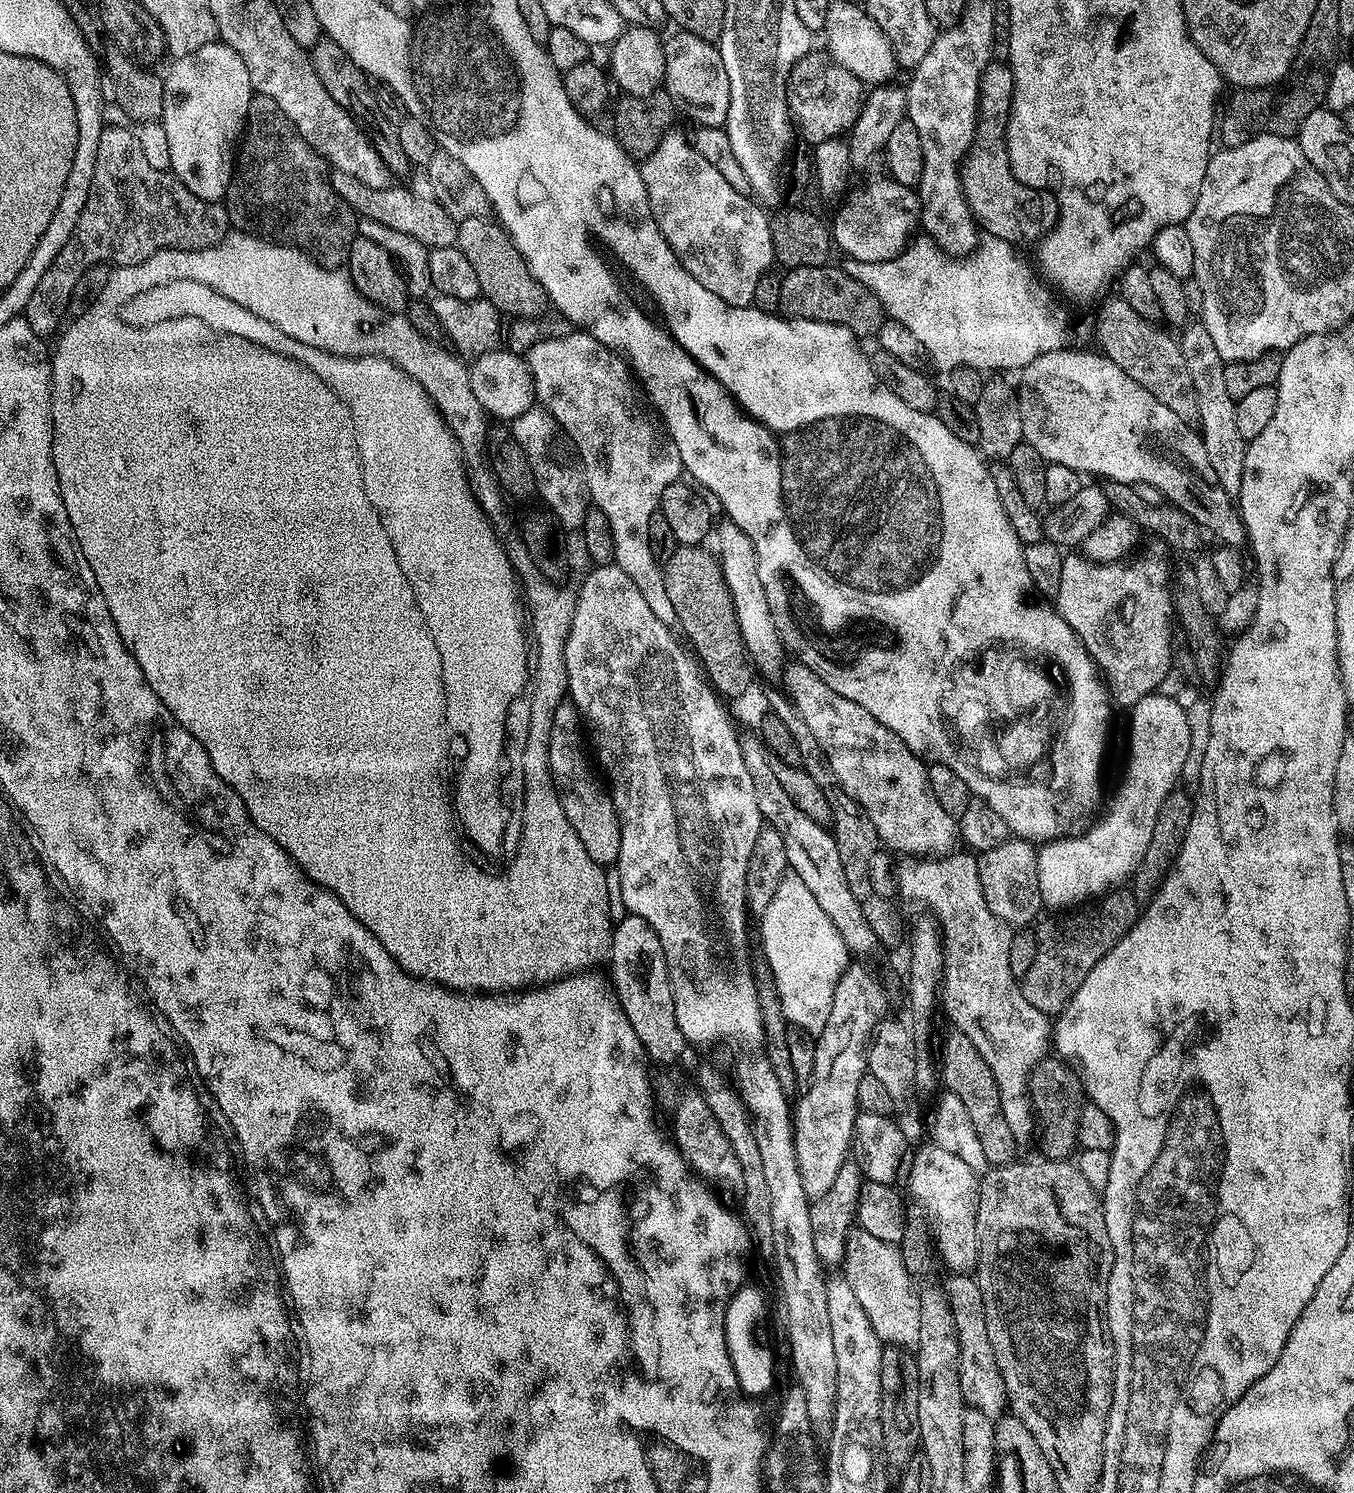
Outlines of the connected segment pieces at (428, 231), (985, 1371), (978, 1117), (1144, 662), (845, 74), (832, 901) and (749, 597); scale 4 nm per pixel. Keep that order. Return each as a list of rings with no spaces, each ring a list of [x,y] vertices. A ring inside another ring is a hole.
[[[332,168],[330,175],[334,190],[350,207],[356,211],[357,217],[365,216],[374,218],[376,222],[383,222],[402,234],[410,234],[412,238],[418,238],[428,249],[450,248],[455,245],[458,238],[458,221],[446,214],[446,210],[431,195],[419,196],[408,188],[375,188],[366,186],[354,178],[354,174],[346,174],[346,170]]]
[[[952,1274],[947,1278],[946,1291],[960,1343],[958,1374],[964,1403],[982,1414],[999,1418],[1005,1415],[1008,1408],[1008,1395],[1006,1382],[1002,1382],[1002,1374],[998,1370],[998,1362],[994,1362],[994,1346],[990,1346],[990,1334],[986,1334],[986,1306],[982,1302],[982,1290],[971,1275]]]
[[[949,1031],[949,1036],[944,1040],[944,1049],[938,1052],[938,1071],[943,1087],[947,1091],[958,1094],[966,1110],[970,1114],[970,1122],[974,1122],[974,1130],[986,1154],[986,1162],[990,1166],[1010,1164],[1017,1159],[1018,1145],[1014,1134],[1010,1134],[1010,1126],[1002,1114],[1002,1098],[998,1094],[998,1082],[994,1078],[994,1070],[986,1062],[974,1042],[961,1032]]]
[[[1068,554],[1064,556],[1062,562],[1062,583],[1058,585],[1058,594],[1054,597],[1054,607],[1059,612],[1065,622],[1070,626],[1070,630],[1074,630],[1074,634],[1078,634],[1078,638],[1086,646],[1086,650],[1092,655],[1096,667],[1100,669],[1109,689],[1110,695],[1117,705],[1125,704],[1131,706],[1137,704],[1142,698],[1153,695],[1157,691],[1156,688],[1168,676],[1168,671],[1174,668],[1174,654],[1172,658],[1172,624],[1174,628],[1174,596],[1164,584],[1152,584],[1152,564],[1148,560],[1144,560],[1136,569],[1133,570],[1128,562],[1117,562],[1115,564],[1096,564],[1093,560],[1085,558],[1083,555]]]
[[[824,50],[807,52],[794,66],[788,79],[788,108],[792,111],[799,135],[801,132],[812,146],[851,132],[858,122],[865,97],[864,81],[850,74],[850,70],[830,62],[830,57]]]
[[[759,735],[739,737],[738,759],[746,762],[746,770],[750,778],[754,778],[754,799],[758,802],[760,815],[770,827],[778,830],[778,834],[782,834],[791,875],[802,878],[802,882],[806,882],[806,890],[814,894],[818,906],[822,906],[823,912],[830,917],[830,922],[834,922],[838,934],[842,934],[846,942],[849,953],[856,958],[870,955],[875,948],[878,948],[878,941],[874,930],[870,930],[870,922],[866,922],[866,918],[862,915],[862,906],[858,906],[858,898],[854,898],[854,894],[850,894],[850,886],[846,886],[842,858],[838,858],[838,846],[831,831],[825,825],[806,818],[806,814],[802,814],[798,806],[794,806],[786,790],[782,790],[778,778],[774,778],[773,757],[764,747]]]
[[[724,518],[721,521],[714,528],[714,552],[720,561],[726,586],[730,586],[730,598],[734,598],[734,614],[738,614],[738,626],[742,630],[742,642],[748,651],[748,659],[759,675],[761,672],[764,676],[779,677],[786,668],[786,649],[776,632],[774,618],[770,614],[770,602],[766,602],[766,581],[758,578],[756,551],[750,538],[742,534],[742,530],[733,520]]]

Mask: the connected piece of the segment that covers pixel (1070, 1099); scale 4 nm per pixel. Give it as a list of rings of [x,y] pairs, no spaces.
[[[1047,1056],[1036,1064],[1028,1076],[1027,1085],[1029,1100],[1032,1101],[1033,1111],[1041,1124],[1043,1155],[1051,1160],[1069,1159],[1079,1143],[1078,1122],[1086,1103],[1083,1080],[1080,1079],[1079,1071],[1061,1057]]]

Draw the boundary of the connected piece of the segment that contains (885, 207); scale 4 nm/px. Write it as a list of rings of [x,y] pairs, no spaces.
[[[891,178],[883,179],[872,180],[869,184],[862,185],[861,188],[853,187],[837,207],[841,208],[837,210],[836,217],[830,220],[830,231],[835,247],[839,251],[841,248],[847,259],[857,260],[860,264],[886,262],[895,256],[901,256],[913,239],[920,223],[920,197],[917,189],[902,186],[897,180]]]

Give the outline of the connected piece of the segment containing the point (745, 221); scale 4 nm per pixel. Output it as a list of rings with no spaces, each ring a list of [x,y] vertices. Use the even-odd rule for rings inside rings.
[[[670,130],[658,142],[654,154],[640,164],[642,182],[650,198],[650,210],[662,238],[674,250],[678,262],[710,294],[718,294],[722,302],[735,308],[752,304],[758,278],[769,273],[776,255],[770,238],[769,213],[759,208],[755,199],[738,194],[698,150],[691,139],[677,130]]]

